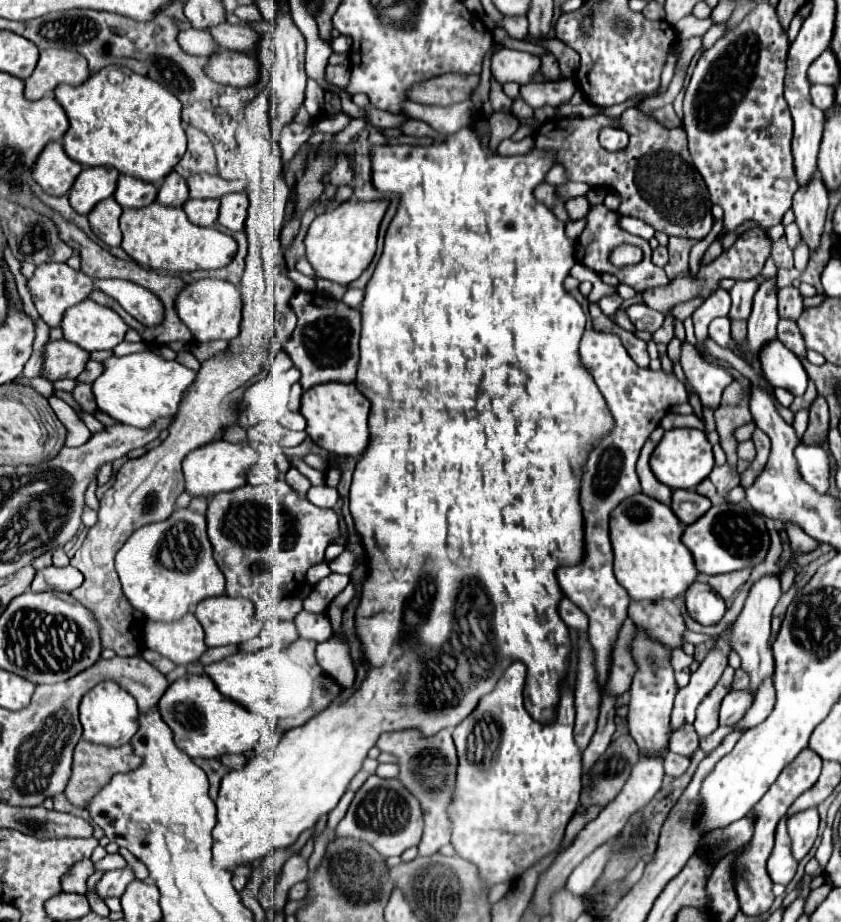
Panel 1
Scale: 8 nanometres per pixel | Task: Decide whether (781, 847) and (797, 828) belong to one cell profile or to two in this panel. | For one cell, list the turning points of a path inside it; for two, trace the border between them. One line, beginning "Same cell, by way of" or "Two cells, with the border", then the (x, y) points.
Two cells, with the border (789, 818), (788, 823), (786, 823), (786, 825), (788, 825), (788, 835), (791, 839), (790, 851), (792, 857), (794, 857), (794, 859), (799, 862)

